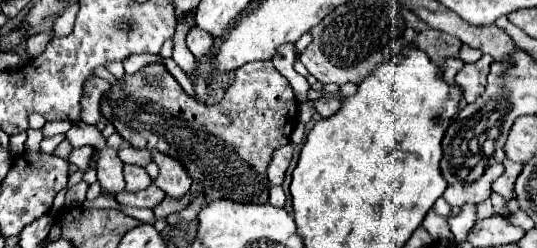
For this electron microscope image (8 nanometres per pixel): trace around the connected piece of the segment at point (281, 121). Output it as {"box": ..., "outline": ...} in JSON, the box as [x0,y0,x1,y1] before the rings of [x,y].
{"box":[100,62,298,204],"outline":[[[250,62],[236,72],[238,84],[246,84],[246,106],[238,102],[238,110],[222,110],[216,106],[204,106],[196,98],[188,96],[180,84],[172,78],[164,64],[148,64],[136,74],[124,74],[122,80],[116,80],[108,92],[106,100],[100,100],[100,114],[116,128],[116,132],[134,148],[158,150],[174,160],[178,160],[198,184],[198,190],[204,194],[206,202],[214,200],[232,200],[244,204],[266,204],[268,202],[268,176],[266,168],[276,148],[290,142],[290,134],[298,122],[298,102],[292,94],[288,80],[274,68],[272,62]]]}

